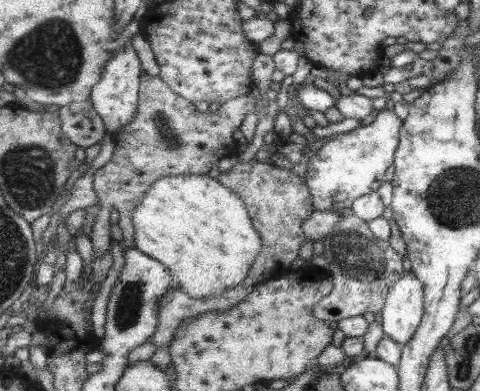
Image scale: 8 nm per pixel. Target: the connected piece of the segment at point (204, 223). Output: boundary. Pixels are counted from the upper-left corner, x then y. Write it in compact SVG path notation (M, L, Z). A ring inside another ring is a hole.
M206 174L161 177L144 193L132 212L132 226L135 229L133 248L165 265L178 280L178 288L193 299L209 299L244 282L260 253L260 236L244 202Z

